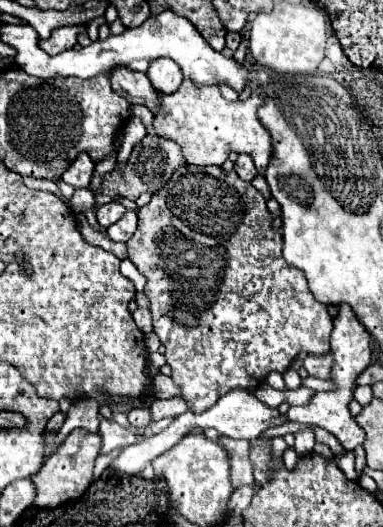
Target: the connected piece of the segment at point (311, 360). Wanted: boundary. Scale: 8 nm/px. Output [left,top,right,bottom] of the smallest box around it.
[303,355,333,379]

